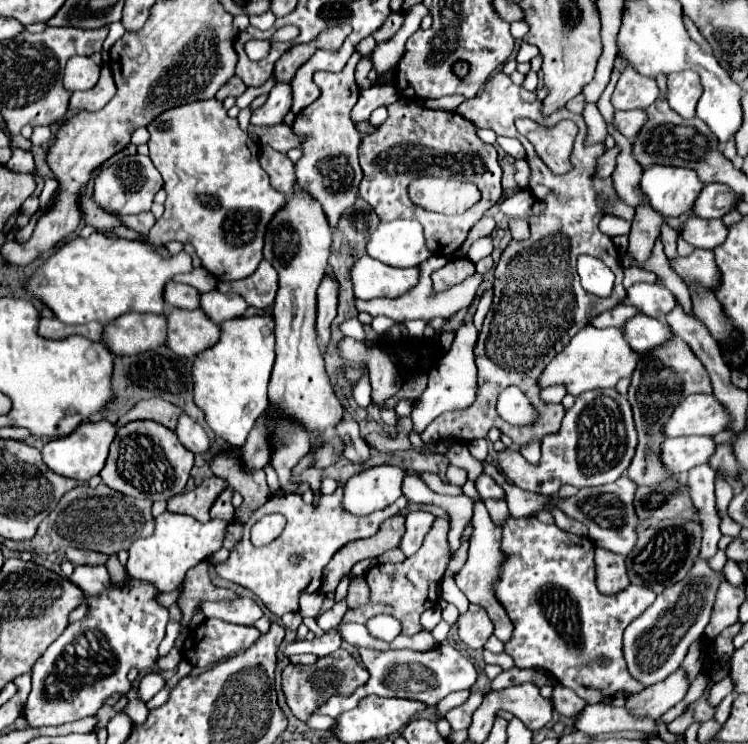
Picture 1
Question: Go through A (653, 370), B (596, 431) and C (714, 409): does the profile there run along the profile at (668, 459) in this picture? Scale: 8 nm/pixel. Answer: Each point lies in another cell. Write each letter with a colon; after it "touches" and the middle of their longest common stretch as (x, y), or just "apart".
A: touches (659, 459)
B: apart
C: touches (688, 436)

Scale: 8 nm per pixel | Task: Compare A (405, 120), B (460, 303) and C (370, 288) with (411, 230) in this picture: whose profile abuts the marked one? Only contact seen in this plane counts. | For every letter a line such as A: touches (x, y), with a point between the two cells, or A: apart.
A: touches (417, 223)
B: touches (425, 260)
C: touches (389, 264)

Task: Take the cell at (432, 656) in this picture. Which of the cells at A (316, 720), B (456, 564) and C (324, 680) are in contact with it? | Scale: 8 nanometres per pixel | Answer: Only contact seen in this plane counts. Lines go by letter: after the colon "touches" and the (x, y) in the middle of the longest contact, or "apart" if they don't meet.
A: touches (326, 715)
B: apart
C: touches (355, 688)

